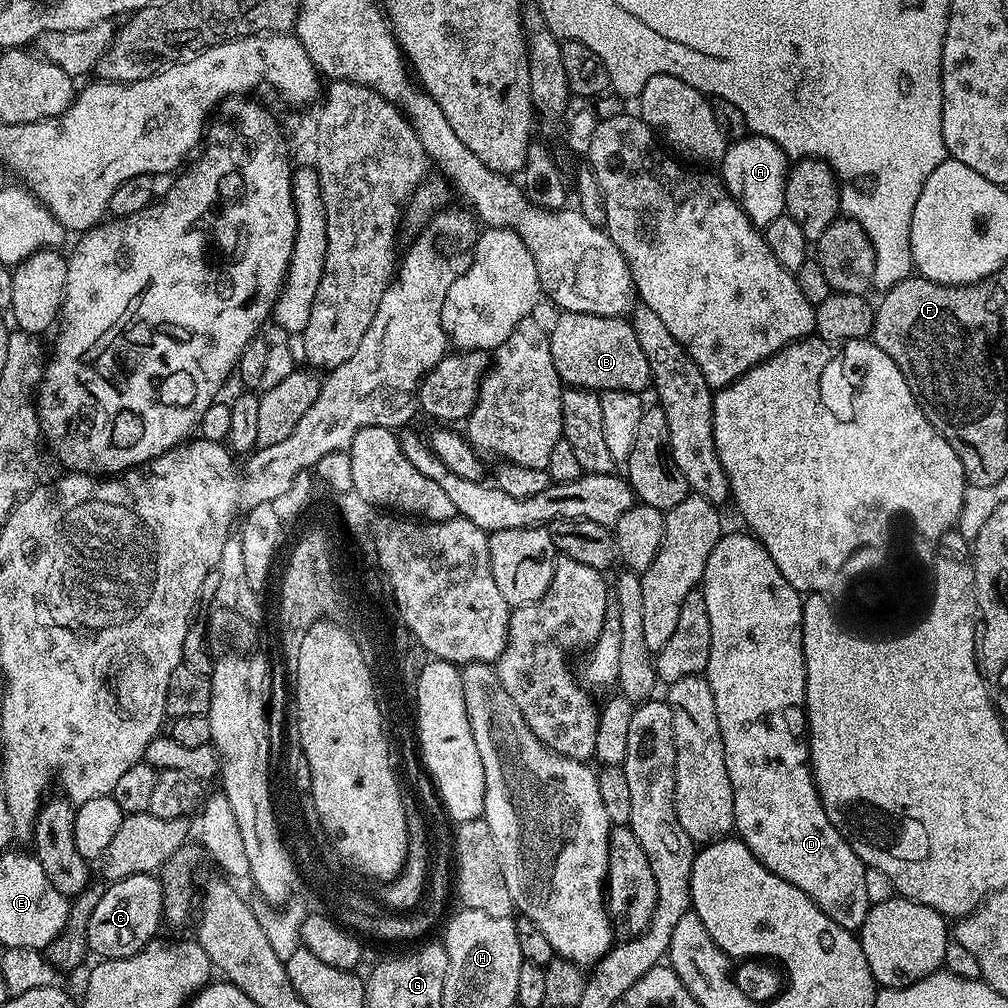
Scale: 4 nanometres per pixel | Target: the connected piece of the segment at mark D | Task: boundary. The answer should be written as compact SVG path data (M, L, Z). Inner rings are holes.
M747 531L744 532L732 532L729 536L728 533L721 535L720 541L714 546L714 550L706 562L706 570L702 581L702 591L706 598L706 608L710 614L710 632L712 634L712 649L710 650L710 662L708 663L706 679L710 690L714 690L714 702L718 706L718 722L722 726L722 734L724 735L727 766L730 770L732 785L736 791L735 831L739 833L752 853L769 870L794 886L798 886L831 920L838 922L843 928L858 930L868 917L870 907L868 881L870 872L859 851L854 847L853 841L843 831L840 833L836 829L837 821L835 819L832 821L828 817L830 812L824 803L819 788L816 787L813 765L810 763L808 713L804 707L807 696L807 662L804 660L804 600L801 593L797 592L796 587L786 580L782 570L778 568L774 558L770 558L770 554L764 549L763 544L756 539L755 535L749 534Z

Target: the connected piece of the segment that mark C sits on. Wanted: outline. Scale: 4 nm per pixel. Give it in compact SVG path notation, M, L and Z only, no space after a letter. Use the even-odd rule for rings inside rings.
M134 874L130 878L111 881L105 887L98 906L94 906L94 914L88 919L88 946L97 957L105 960L117 960L133 956L143 950L151 940L157 939L156 932L164 920L164 885L155 875Z

